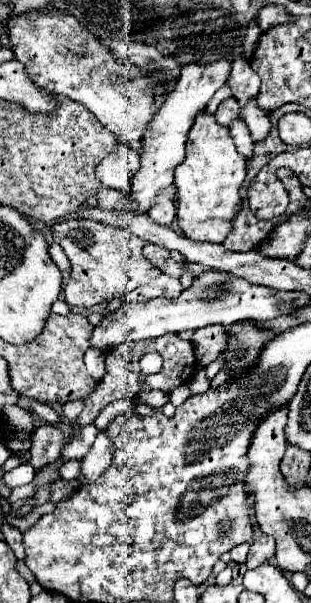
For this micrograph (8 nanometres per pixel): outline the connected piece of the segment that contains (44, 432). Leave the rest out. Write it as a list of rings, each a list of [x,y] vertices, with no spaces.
[[[46,423],[46,425],[36,427],[30,437],[30,443],[32,443],[32,447],[30,447],[32,461],[30,463],[38,469],[38,467],[54,461],[60,455],[66,441],[68,441],[68,437],[54,425]]]

